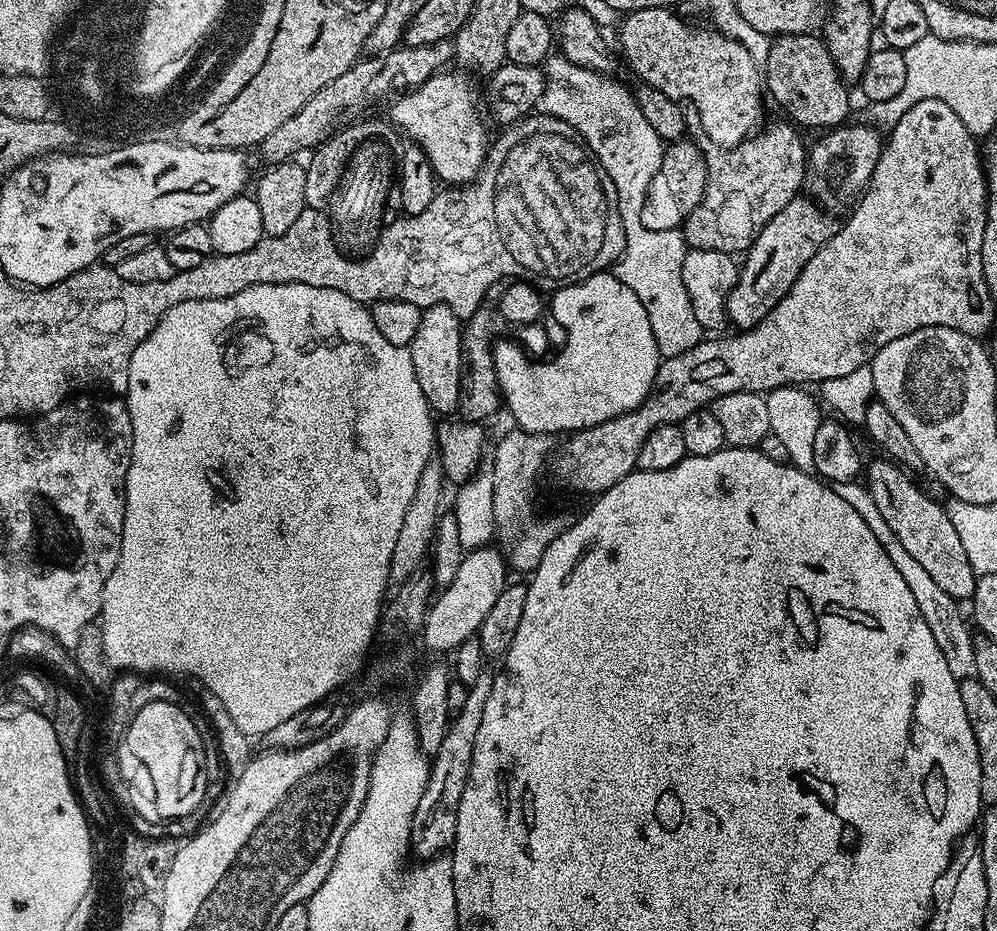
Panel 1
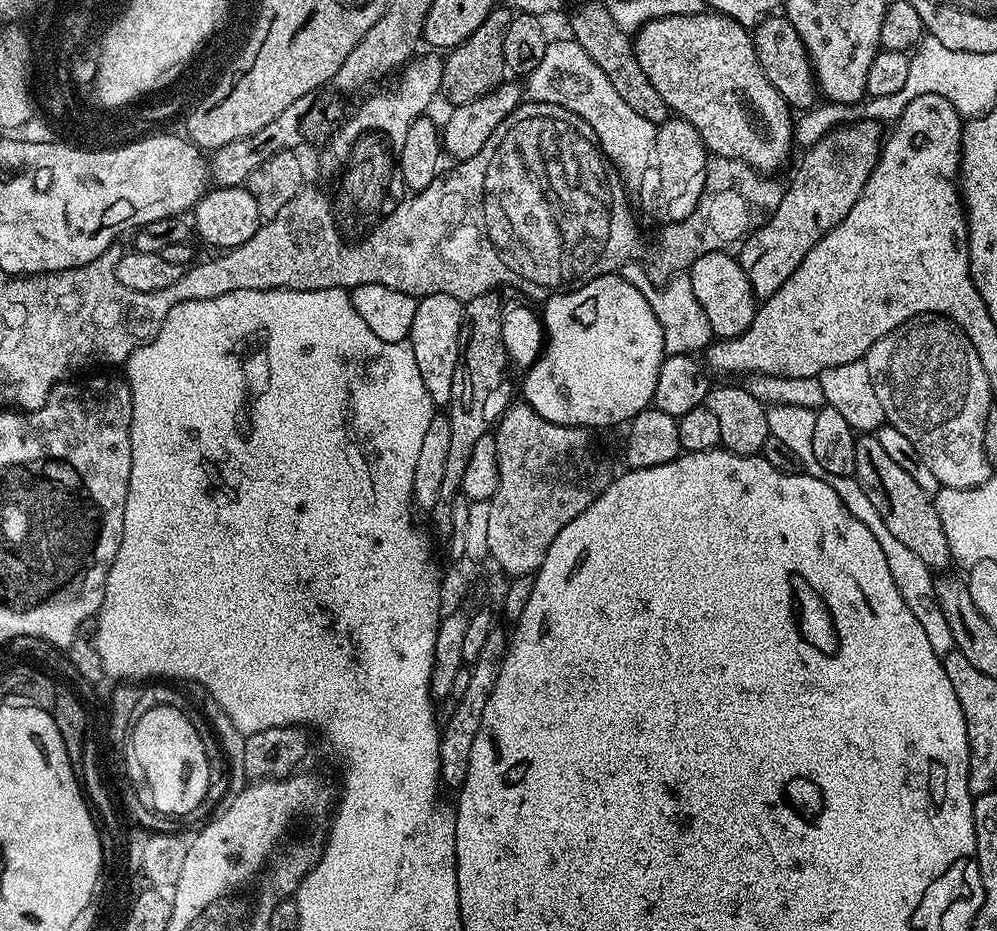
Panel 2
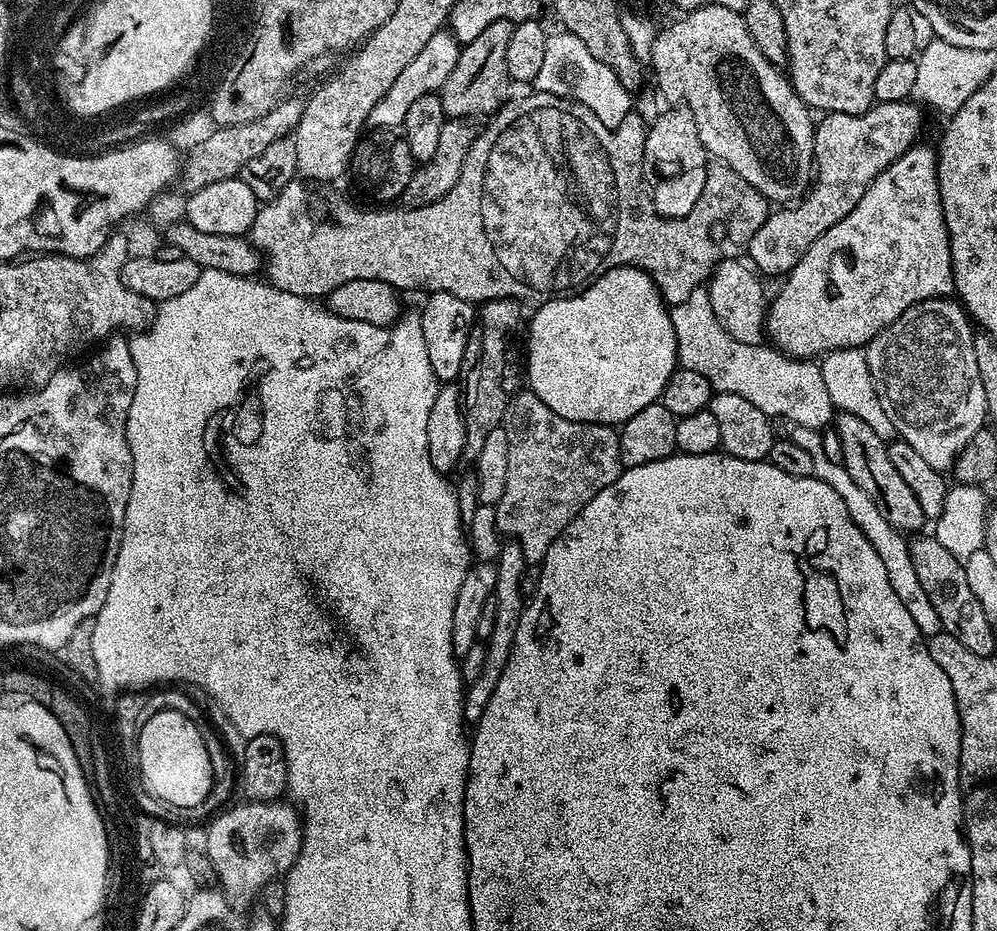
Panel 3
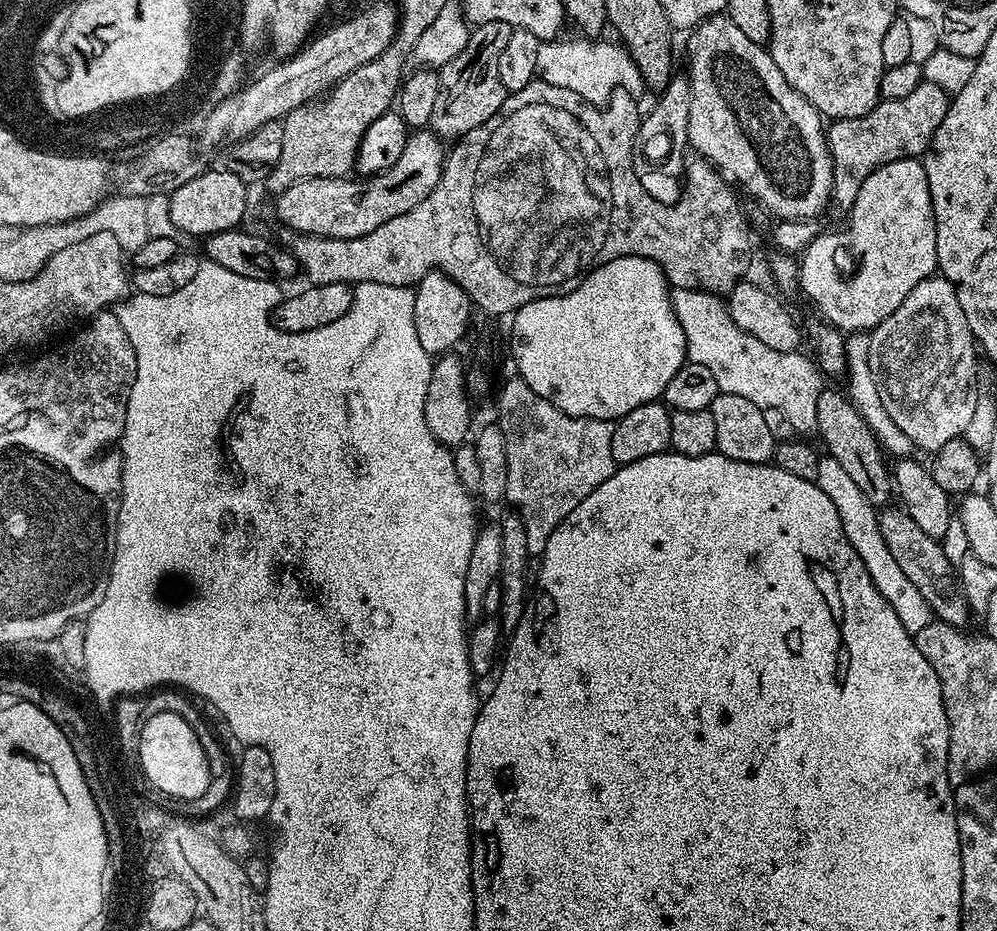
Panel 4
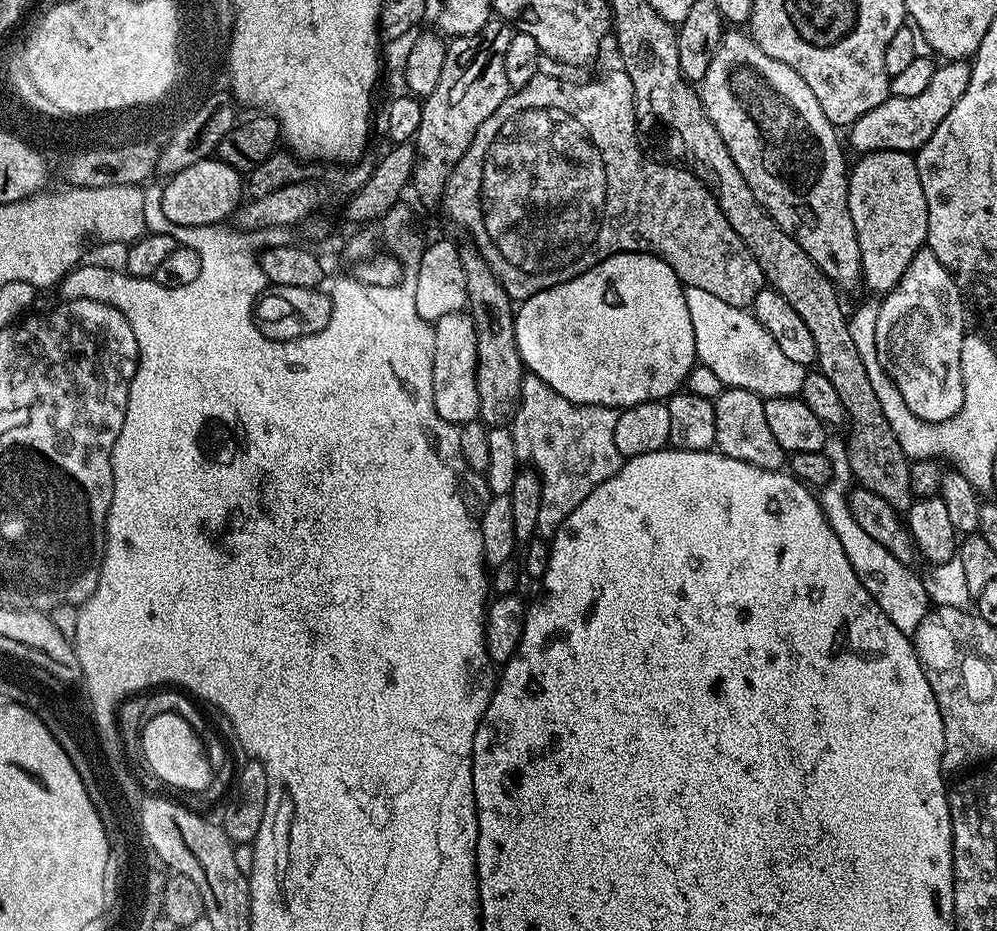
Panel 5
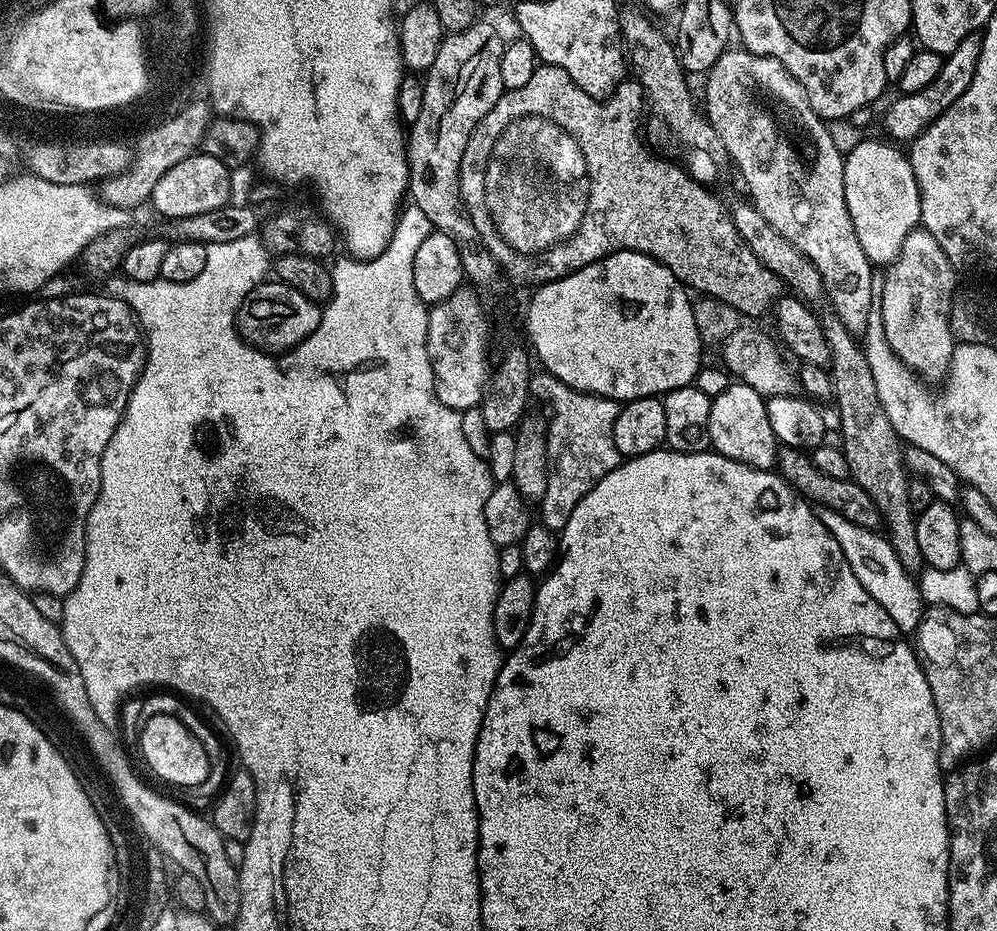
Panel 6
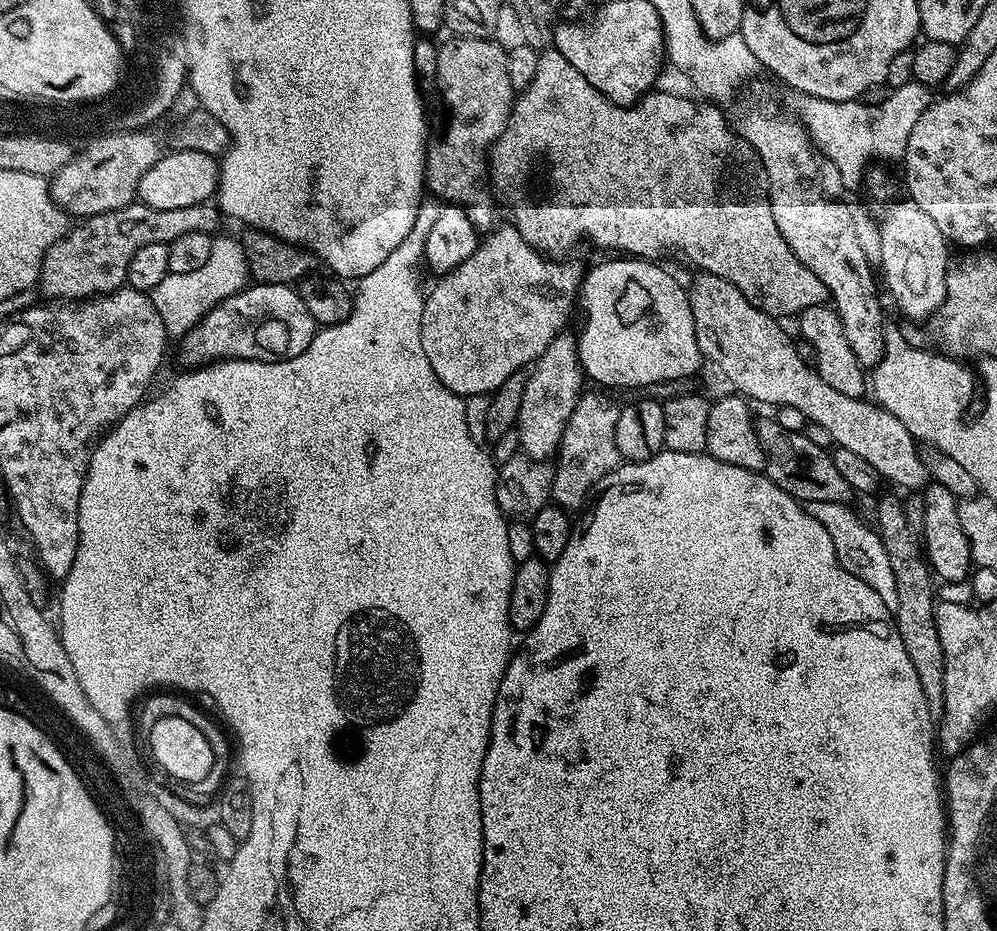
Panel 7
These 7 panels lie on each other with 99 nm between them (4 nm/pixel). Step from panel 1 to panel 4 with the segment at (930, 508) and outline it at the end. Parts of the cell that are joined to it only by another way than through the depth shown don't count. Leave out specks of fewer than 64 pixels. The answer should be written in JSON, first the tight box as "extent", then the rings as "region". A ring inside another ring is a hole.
{"extent":[815,387,894,506],"region":[[[825,387],[818,394],[818,414],[816,415],[815,431],[820,432],[820,440],[825,444],[827,455],[835,458],[846,469],[846,474],[854,478],[858,490],[873,506],[884,506],[889,503],[888,491],[893,491],[894,484],[890,479],[890,472],[884,469],[884,462],[880,458],[881,447],[873,435],[860,409],[847,395],[844,396],[834,389]]]}

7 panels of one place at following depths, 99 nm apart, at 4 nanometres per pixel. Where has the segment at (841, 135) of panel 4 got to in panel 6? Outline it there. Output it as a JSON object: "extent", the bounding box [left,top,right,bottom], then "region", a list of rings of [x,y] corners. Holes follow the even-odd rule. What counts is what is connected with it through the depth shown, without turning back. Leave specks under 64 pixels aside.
{"extent":[884,34,981,142],"region":[[[976,34],[962,38],[962,42],[958,42],[954,51],[944,56],[944,65],[938,78],[934,78],[934,82],[930,82],[930,86],[926,86],[926,90],[898,96],[897,101],[890,106],[884,116],[889,130],[897,136],[897,138],[895,137],[897,141],[911,142],[921,136],[939,116],[946,110],[950,110],[950,106],[954,106],[954,102],[958,102],[958,98],[962,98],[962,94],[966,94],[966,86],[970,86],[970,82],[974,82],[974,74],[978,70],[981,41],[981,37]]]}

